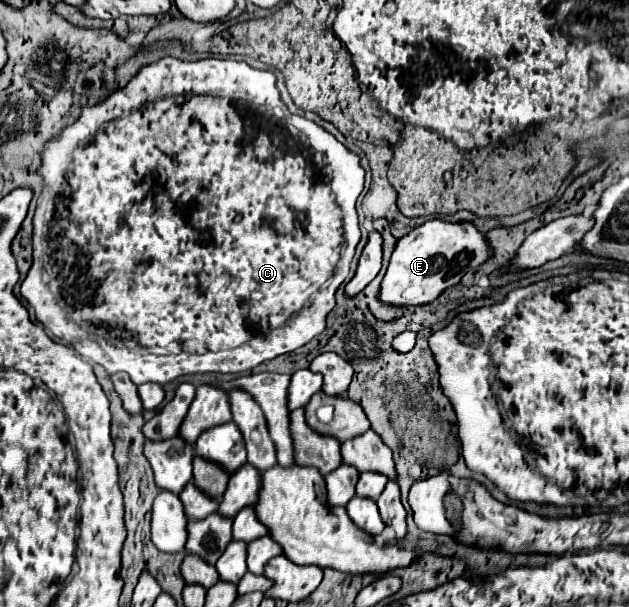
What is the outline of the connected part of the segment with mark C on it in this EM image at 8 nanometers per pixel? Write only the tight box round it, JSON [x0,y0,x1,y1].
[21,57,365,385]

